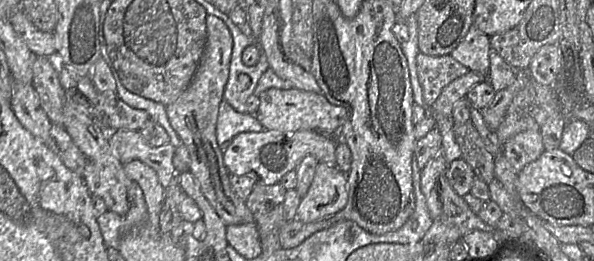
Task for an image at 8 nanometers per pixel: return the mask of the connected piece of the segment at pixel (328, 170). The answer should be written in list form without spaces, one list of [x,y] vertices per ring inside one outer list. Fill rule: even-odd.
[[[319,162],[309,189],[301,197],[295,218],[309,223],[331,217],[344,208],[347,200],[347,173],[335,165]]]

